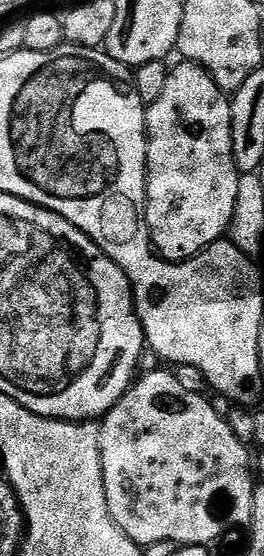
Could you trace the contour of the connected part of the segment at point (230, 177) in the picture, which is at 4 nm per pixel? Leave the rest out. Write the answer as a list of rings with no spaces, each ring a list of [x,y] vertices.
[[[185,60],[179,61],[179,66],[176,65],[171,69],[168,76],[168,85],[164,88],[164,93],[160,95],[160,100],[149,103],[146,112],[146,226],[150,229],[150,241],[153,249],[157,251],[161,257],[165,258],[168,262],[186,262],[190,258],[194,258],[202,251],[205,246],[211,246],[214,242],[223,241],[224,235],[227,233],[230,221],[232,220],[233,209],[236,206],[237,196],[237,184],[240,177],[240,171],[238,166],[234,163],[234,153],[232,152],[232,112],[230,111],[231,99],[219,88],[216,84],[216,80],[212,80],[212,76],[207,72],[203,66],[198,66],[194,62],[188,62]]]

